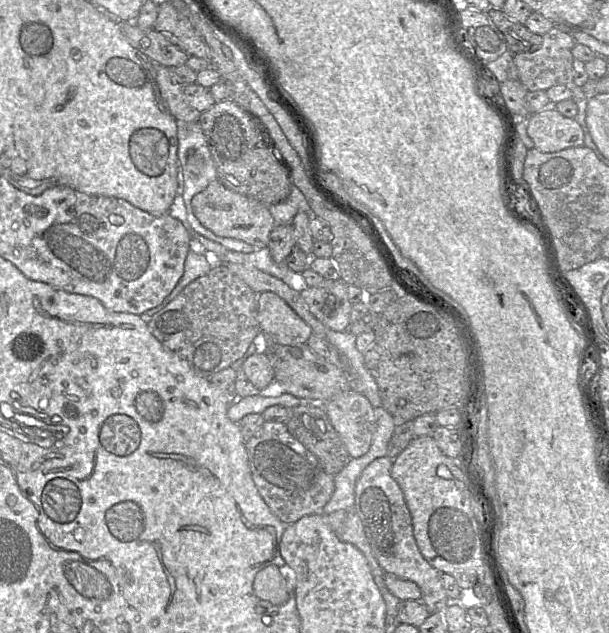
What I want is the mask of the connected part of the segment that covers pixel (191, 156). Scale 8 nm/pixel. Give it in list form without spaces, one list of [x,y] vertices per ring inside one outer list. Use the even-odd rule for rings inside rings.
[[[176,121],[177,123],[177,138],[178,138],[178,183],[179,183],[179,194],[183,197],[185,208],[187,212],[187,221],[190,226],[190,232],[196,232],[203,235],[204,237],[215,241],[229,250],[242,252],[242,253],[252,253],[258,249],[253,245],[250,245],[244,241],[234,239],[219,237],[215,235],[211,230],[204,227],[193,213],[191,200],[192,197],[204,190],[211,181],[218,179],[217,170],[208,147],[206,136],[202,130],[199,122],[185,122]]]

